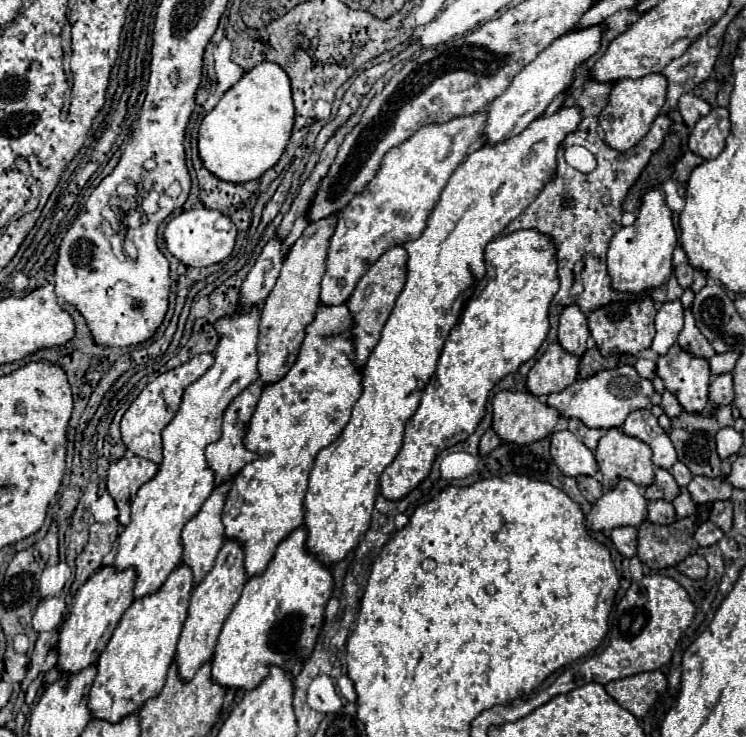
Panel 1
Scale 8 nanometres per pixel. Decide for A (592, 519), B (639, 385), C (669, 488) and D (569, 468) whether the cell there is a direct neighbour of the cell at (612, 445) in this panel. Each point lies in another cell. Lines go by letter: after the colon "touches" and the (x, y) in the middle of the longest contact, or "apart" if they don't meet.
A: touches (627, 479)
B: touches (612, 427)
C: touches (653, 478)
D: touches (596, 462)

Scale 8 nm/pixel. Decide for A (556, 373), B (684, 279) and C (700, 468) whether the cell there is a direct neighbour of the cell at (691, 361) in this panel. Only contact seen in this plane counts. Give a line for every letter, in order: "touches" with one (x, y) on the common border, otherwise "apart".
A: apart
B: apart
C: touches (693, 411)

